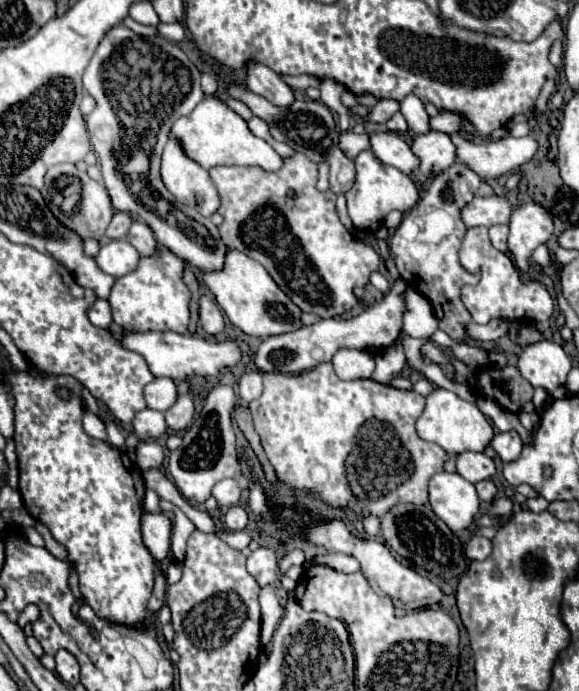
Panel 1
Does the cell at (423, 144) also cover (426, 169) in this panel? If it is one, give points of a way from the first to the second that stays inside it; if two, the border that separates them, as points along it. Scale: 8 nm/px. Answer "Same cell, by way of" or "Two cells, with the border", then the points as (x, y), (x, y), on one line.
Same cell, by way of (429, 157)

